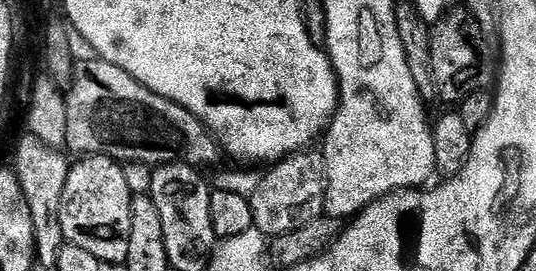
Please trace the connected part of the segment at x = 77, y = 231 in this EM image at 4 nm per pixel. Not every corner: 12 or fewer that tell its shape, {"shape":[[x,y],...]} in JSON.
{"shape":[[85,155],[59,189],[64,240],[121,241],[120,164]]}

